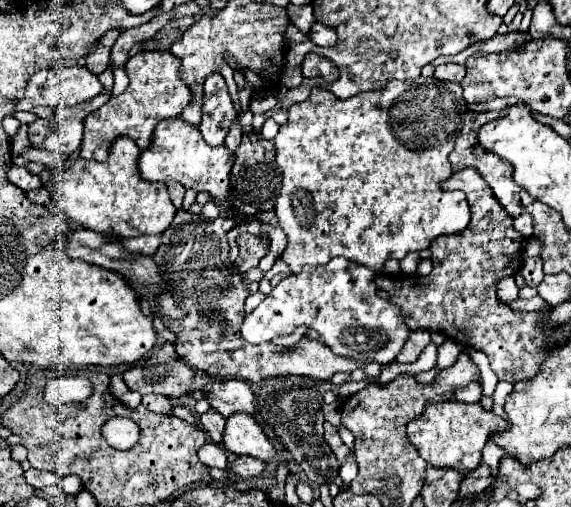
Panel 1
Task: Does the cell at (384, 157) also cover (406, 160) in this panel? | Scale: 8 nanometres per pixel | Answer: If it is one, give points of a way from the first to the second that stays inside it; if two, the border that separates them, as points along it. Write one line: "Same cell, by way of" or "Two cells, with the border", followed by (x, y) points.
Same cell, by way of (396, 157)

